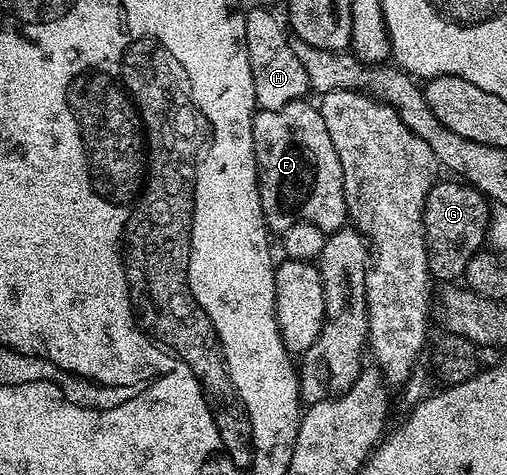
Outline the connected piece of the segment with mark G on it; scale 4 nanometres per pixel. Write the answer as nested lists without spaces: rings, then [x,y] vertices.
[[[462,180],[435,181],[422,209],[422,228],[426,237],[428,268],[439,283],[450,284],[461,279],[472,256],[483,249],[490,229],[491,203],[487,195]]]

